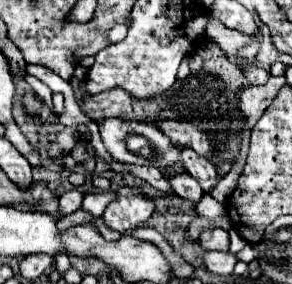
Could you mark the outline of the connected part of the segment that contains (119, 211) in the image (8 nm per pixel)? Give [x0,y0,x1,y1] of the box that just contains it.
[103,187,155,231]

